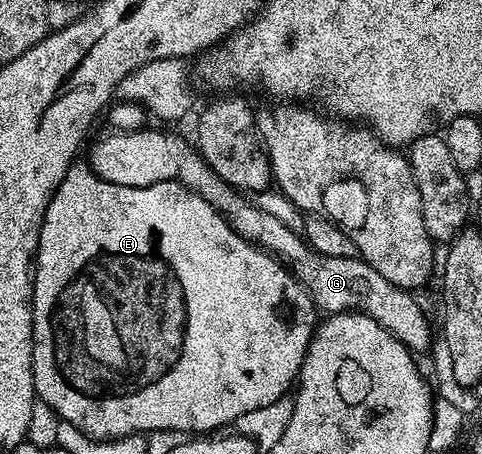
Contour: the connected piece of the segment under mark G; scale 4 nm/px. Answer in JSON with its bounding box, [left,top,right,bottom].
[88,126,432,354]

